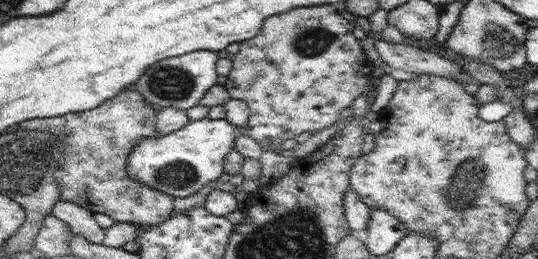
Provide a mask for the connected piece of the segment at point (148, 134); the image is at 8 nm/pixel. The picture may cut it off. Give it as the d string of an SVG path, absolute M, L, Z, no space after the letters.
M132 87L88 111L33 118L17 125L64 138L64 155L54 174L61 199L94 213L107 214L117 222L156 226L171 218L175 209L174 198L139 182L128 173L129 155L141 139L158 137L156 122L157 109Z

